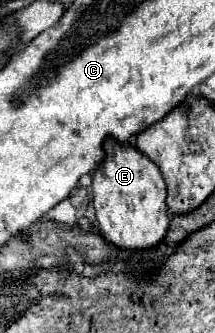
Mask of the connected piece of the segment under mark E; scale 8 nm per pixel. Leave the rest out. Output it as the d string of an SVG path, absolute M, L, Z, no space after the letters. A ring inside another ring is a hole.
M105 142L105 160L93 174L93 206L103 238L121 250L149 250L155 248L167 234L169 212L167 212L167 186L159 168L137 148Z

